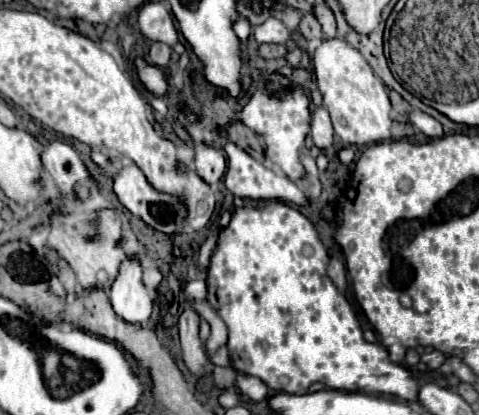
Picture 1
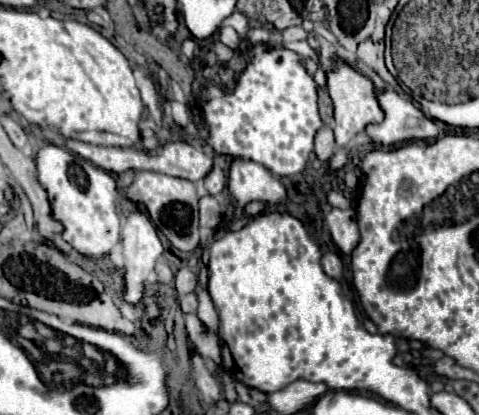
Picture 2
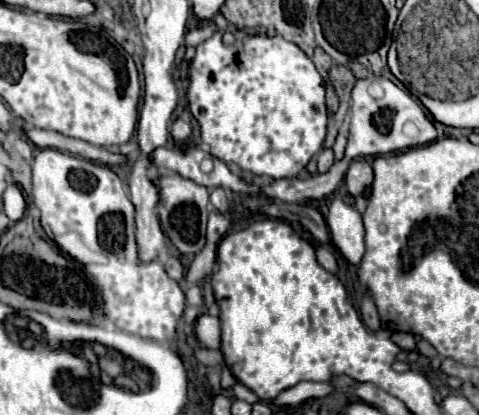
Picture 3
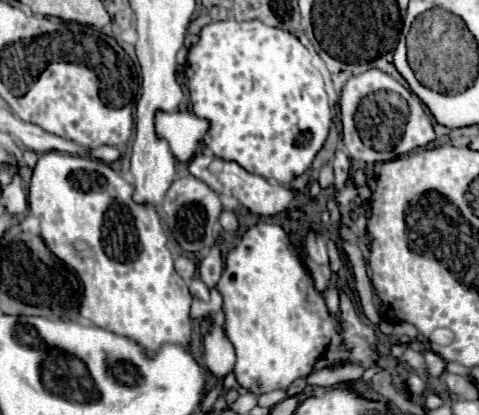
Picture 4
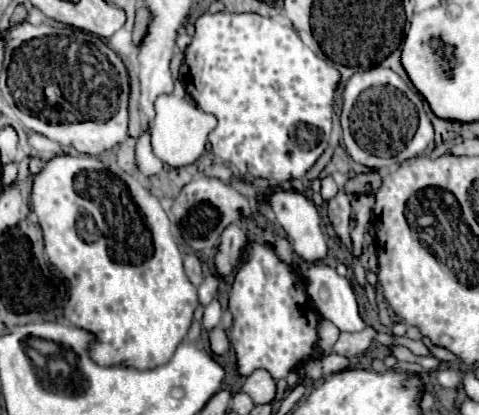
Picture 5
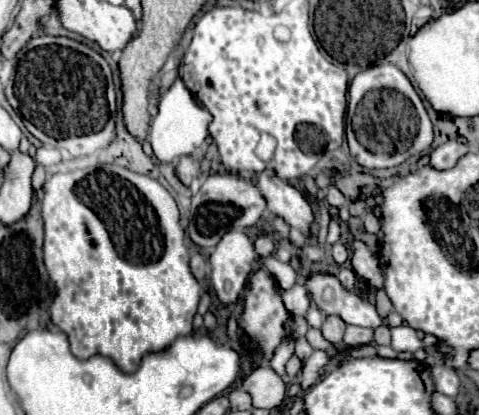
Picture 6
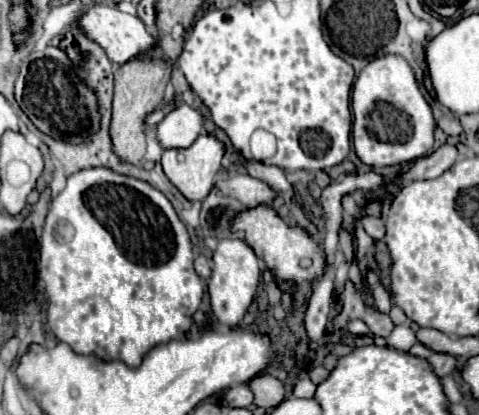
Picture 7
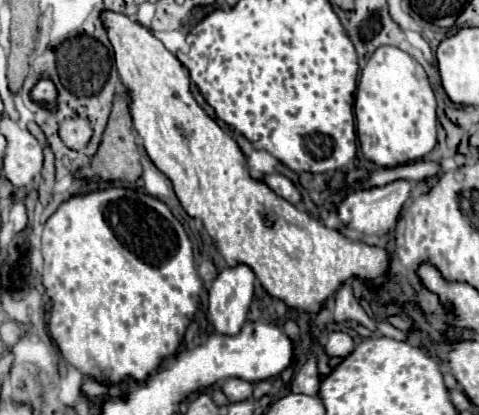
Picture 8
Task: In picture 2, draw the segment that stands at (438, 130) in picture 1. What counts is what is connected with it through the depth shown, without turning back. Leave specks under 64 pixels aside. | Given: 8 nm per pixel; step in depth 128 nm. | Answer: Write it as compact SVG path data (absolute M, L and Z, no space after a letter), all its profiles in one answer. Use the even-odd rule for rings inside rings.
M394 90L378 92L378 104L384 110L380 124L368 124L364 134L372 144L392 146L408 140L426 140L438 136L438 126L410 100L402 98Z

